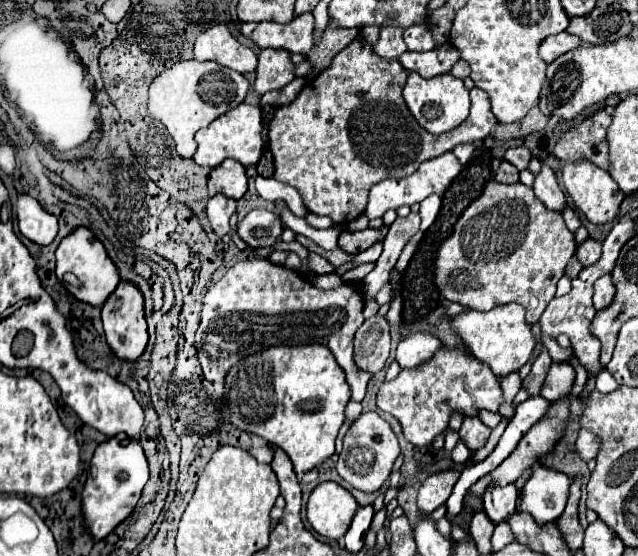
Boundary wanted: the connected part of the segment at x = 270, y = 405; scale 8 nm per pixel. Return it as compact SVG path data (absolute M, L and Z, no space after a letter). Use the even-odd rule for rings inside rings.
M297 345L297 347L269 347L257 355L233 365L225 387L229 389L229 415L231 423L247 433L255 433L281 447L293 461L295 473L303 475L335 453L335 437L343 425L343 411L351 399L351 387L345 373L337 367L335 357L323 345Z

